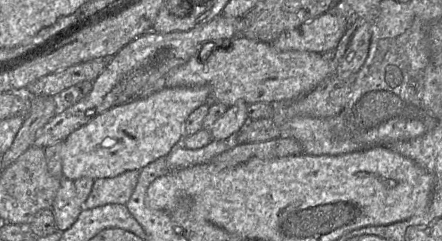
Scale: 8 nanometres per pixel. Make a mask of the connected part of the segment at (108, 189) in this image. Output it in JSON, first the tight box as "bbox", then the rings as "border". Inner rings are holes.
{"bbox":[83,170,139,209],"border":[[[130,170],[116,177],[94,180],[83,209],[92,209],[107,204],[126,205],[137,185],[138,177],[139,170]]]}

